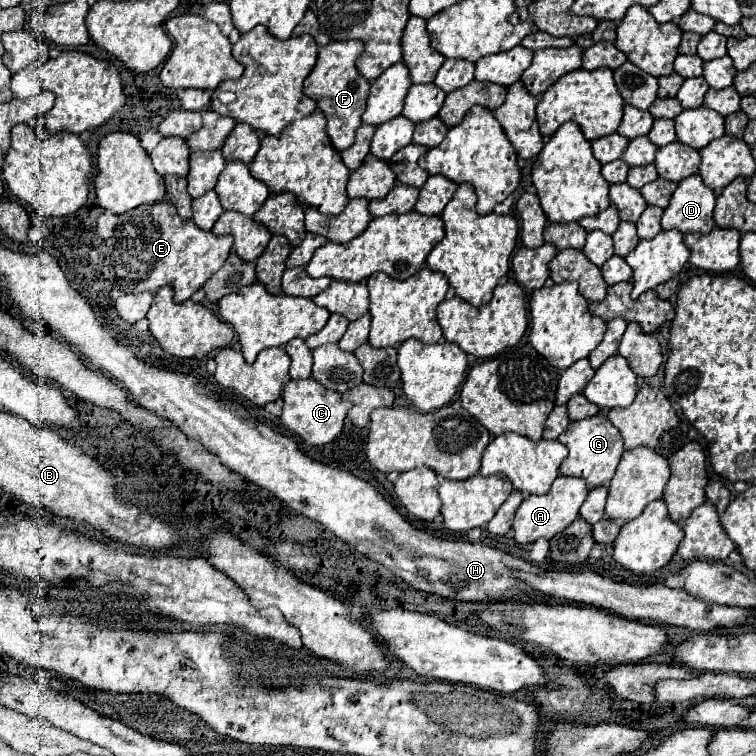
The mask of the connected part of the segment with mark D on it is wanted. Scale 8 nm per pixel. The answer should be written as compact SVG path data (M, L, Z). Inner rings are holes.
M693 174L679 182L671 196L671 204L665 208L661 226L663 230L679 230L683 234L701 232L709 234L715 228L713 220L715 194L703 184L699 174Z

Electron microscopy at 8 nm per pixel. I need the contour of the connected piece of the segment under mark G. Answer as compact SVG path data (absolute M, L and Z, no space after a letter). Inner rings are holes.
M601 412L597 416L571 422L569 428L557 440L561 444L565 444L569 450L569 456L561 464L561 474L585 478L589 488L597 488L597 486L603 486L605 482L609 482L615 474L615 468L617 468L623 452L625 452L619 430Z

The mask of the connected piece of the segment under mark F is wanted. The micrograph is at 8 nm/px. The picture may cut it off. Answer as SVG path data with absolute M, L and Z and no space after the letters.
M345 40L345 42L331 42L319 50L317 64L313 72L305 80L305 94L317 100L319 110L327 116L327 134L331 138L333 148L339 152L349 148L355 140L355 132L361 126L361 116L365 112L365 102L369 96L369 80L365 80L359 72L355 62L365 52L365 46L359 40Z

